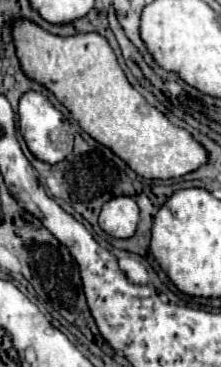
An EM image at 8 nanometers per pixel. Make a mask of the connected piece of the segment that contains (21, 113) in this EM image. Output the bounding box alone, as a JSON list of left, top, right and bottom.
[18,91,74,163]

